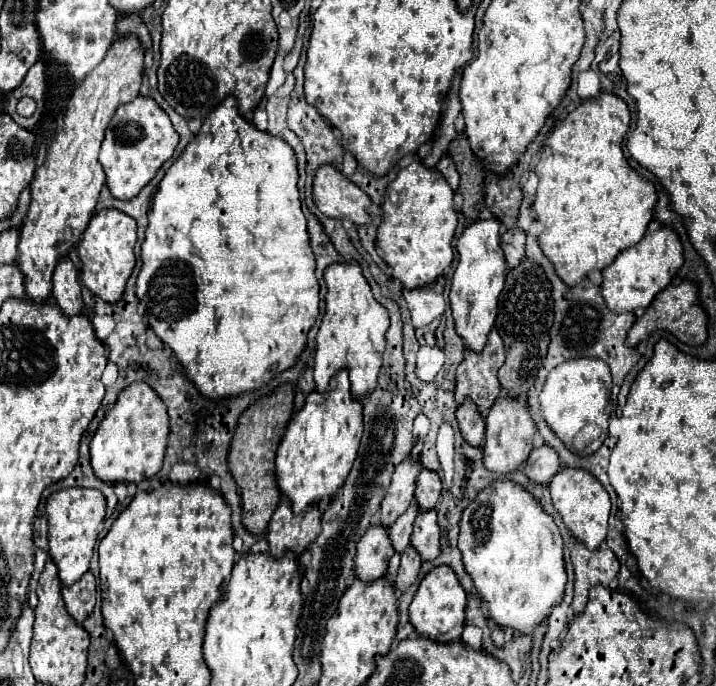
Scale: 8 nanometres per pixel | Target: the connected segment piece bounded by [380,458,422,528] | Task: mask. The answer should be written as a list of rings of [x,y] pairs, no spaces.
[[[408,458],[406,462],[402,462],[396,468],[396,472],[392,476],[392,484],[386,492],[386,498],[382,500],[382,510],[380,510],[380,524],[384,528],[390,528],[414,500],[416,476],[420,474],[420,470],[422,470],[422,466],[414,458]]]

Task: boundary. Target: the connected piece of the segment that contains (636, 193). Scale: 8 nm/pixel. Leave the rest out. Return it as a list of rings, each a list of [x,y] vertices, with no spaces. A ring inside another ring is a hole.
[[[602,92],[598,98],[584,100],[562,122],[558,122],[558,126],[544,140],[540,160],[534,168],[540,182],[532,208],[536,210],[536,218],[544,224],[538,244],[566,286],[576,286],[588,272],[602,270],[614,262],[618,252],[642,240],[646,226],[652,220],[656,190],[630,168],[622,152],[622,140],[628,128],[630,112],[626,102],[614,94]]]

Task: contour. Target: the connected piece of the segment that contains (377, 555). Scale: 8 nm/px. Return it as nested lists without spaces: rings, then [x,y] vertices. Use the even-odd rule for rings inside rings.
[[[372,526],[364,538],[358,542],[358,552],[354,558],[354,572],[366,584],[372,584],[386,576],[388,560],[392,558],[394,548],[390,548],[388,530],[382,526]]]

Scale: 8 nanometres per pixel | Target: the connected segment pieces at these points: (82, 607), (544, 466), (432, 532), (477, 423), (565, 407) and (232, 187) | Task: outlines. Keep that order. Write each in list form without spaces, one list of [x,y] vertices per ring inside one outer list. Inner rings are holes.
[[[86,572],[72,586],[64,586],[62,588],[62,598],[64,598],[68,614],[78,624],[82,624],[92,614],[94,602],[96,602],[96,582],[94,582],[92,572]]]
[[[546,444],[540,446],[540,448],[534,448],[530,452],[530,458],[528,458],[526,466],[524,466],[526,476],[534,484],[540,484],[540,486],[548,486],[550,480],[558,474],[558,470],[560,470],[560,458]]]
[[[436,510],[420,512],[414,522],[410,546],[420,554],[424,562],[434,560],[440,554],[440,530],[436,522]]]
[[[464,402],[456,410],[456,420],[458,420],[458,428],[462,432],[462,438],[470,446],[482,446],[484,418],[478,414],[478,410],[474,410],[474,406],[470,406],[470,402]]]
[[[576,358],[574,362],[562,362],[550,370],[546,384],[540,392],[540,412],[548,428],[564,442],[564,446],[578,454],[594,454],[608,436],[608,418],[612,414],[612,376],[606,362],[598,358]],[[588,424],[594,424],[598,430],[584,432]]]
[[[226,98],[210,118],[202,124],[198,136],[186,146],[184,154],[166,170],[162,182],[158,184],[158,190],[154,194],[152,206],[148,210],[148,228],[146,228],[146,240],[142,244],[142,268],[136,278],[136,296],[140,300],[142,314],[148,318],[148,326],[154,330],[154,334],[170,346],[172,354],[184,368],[188,380],[196,386],[196,390],[208,398],[208,400],[224,400],[224,398],[238,398],[246,392],[256,392],[262,386],[266,386],[276,374],[270,374],[274,364],[282,362],[282,372],[292,368],[298,360],[298,356],[304,352],[308,342],[308,332],[316,322],[320,298],[318,298],[318,280],[316,280],[316,258],[310,248],[310,238],[306,230],[306,218],[302,214],[302,204],[298,198],[298,170],[296,170],[296,158],[294,152],[282,142],[280,138],[260,132],[254,124],[246,122],[236,108],[234,98]]]

